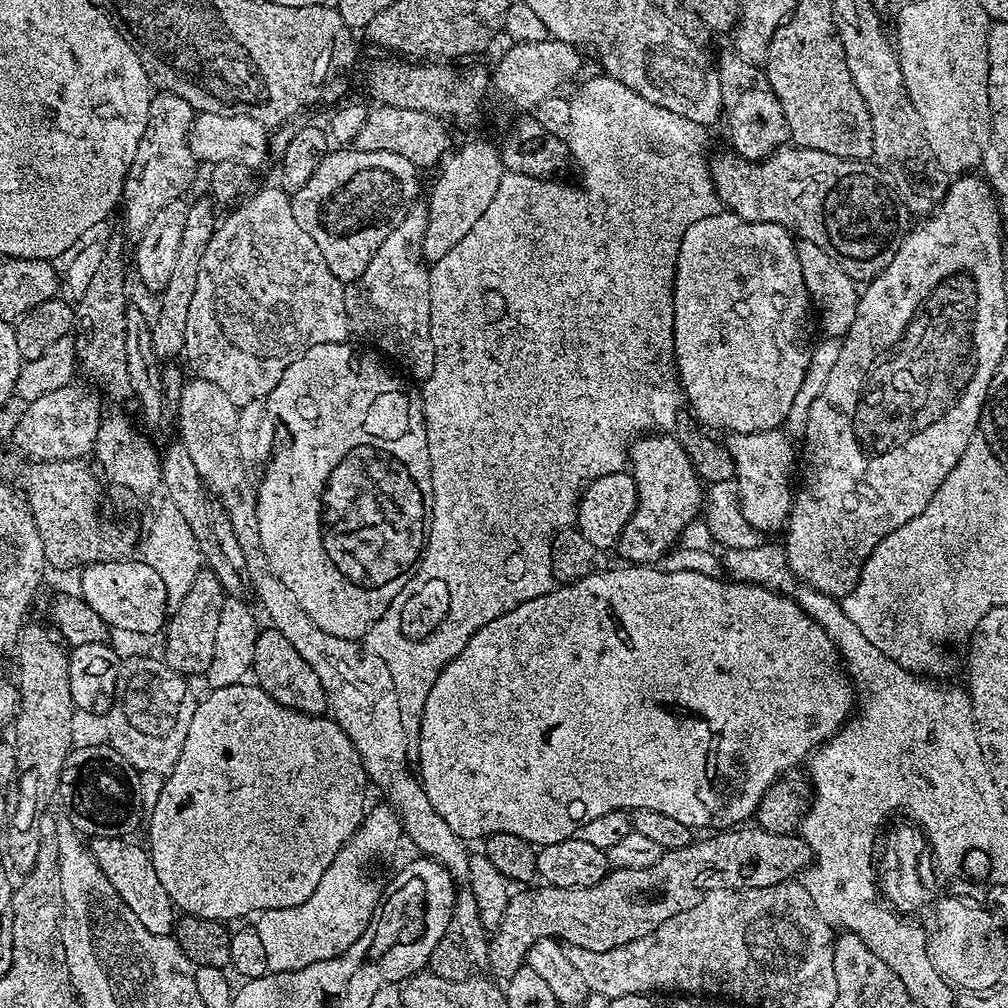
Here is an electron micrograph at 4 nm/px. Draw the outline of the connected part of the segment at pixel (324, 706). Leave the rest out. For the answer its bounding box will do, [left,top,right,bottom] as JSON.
[251,626,329,716]

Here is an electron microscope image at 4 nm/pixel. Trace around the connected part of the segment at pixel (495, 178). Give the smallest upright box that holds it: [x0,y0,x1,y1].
[424,140,506,262]

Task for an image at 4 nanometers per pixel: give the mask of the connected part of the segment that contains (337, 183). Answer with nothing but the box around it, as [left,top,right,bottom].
[291,146,420,282]

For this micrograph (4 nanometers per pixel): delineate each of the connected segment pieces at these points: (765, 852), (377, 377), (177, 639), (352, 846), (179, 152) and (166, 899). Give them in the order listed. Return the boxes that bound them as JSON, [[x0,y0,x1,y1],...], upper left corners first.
[[486,826,813,982],[256,342,432,642],[162,570,226,678],[254,807,402,972],[122,92,198,234],[90,837,178,936]]

